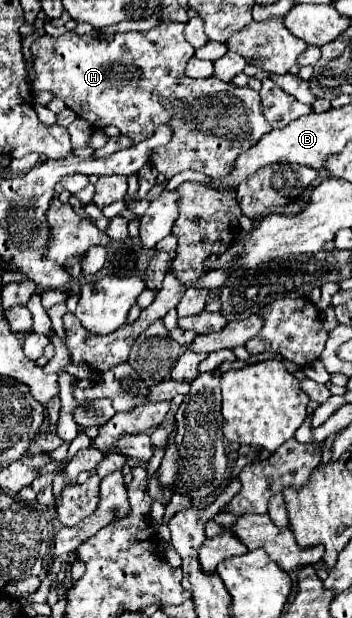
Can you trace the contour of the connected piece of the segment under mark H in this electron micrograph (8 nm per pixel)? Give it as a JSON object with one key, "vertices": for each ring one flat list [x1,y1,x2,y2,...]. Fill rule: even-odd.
{"vertices":[[168,23,168,25,158,25,150,31,126,31,126,33,100,33,100,31,92,31,88,35,78,35,74,31,68,31,60,37,50,37,50,35,42,35,32,43,32,55,34,55,34,71,36,71,36,89,38,91,52,91,56,97,60,97,68,109,72,109,78,117,82,117,82,109,84,109,84,117,92,123,92,127,102,129,108,125,114,125,120,129,122,135,126,135,132,143,140,143,148,137,152,137,152,131,156,131,156,125,172,125,172,141,160,149,154,149,150,155,152,165,156,165,158,173,162,173,166,179,174,177,180,171,192,169,192,171,200,171,212,179,222,179,232,171,232,165,236,161,236,157,240,153,244,153,246,149,250,149,252,145,256,145,256,141,264,135,270,133,272,127,268,125,262,109,260,109,260,95,258,91,250,89,250,87,236,87,234,83,226,83,220,81,218,77,208,77,208,79,192,79,186,75,186,61,188,57,194,55,194,49,188,45,188,41,184,39,184,25,182,23]]}

